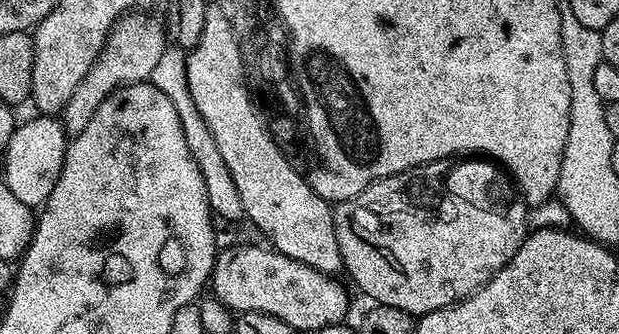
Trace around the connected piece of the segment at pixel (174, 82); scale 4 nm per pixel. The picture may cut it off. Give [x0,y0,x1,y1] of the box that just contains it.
[150,47,244,221]

